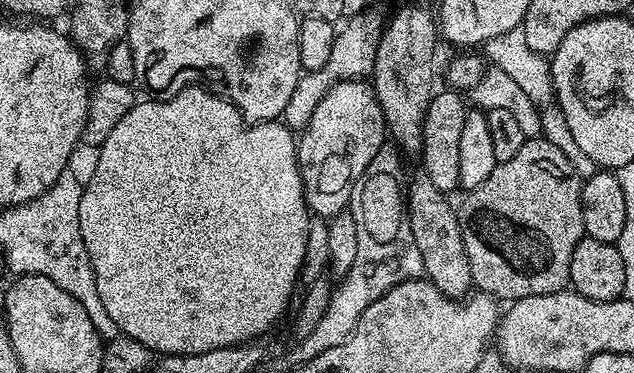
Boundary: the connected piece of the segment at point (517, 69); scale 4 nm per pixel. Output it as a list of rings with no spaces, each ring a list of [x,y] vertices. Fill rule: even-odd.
[[[516,27],[511,32],[505,32],[496,38],[487,40],[484,45],[484,56],[493,67],[504,70],[504,74],[508,74],[508,78],[514,79],[520,85],[520,90],[524,90],[524,94],[528,94],[528,98],[532,98],[532,106],[536,106],[536,110],[540,114],[542,136],[548,142],[552,142],[552,146],[556,146],[556,150],[560,150],[560,154],[564,154],[568,158],[568,162],[572,162],[578,175],[585,178],[595,171],[596,167],[592,159],[576,146],[575,139],[569,133],[564,110],[561,109],[557,94],[554,92],[551,61],[545,56],[536,54],[536,50],[532,50],[528,46],[528,42],[524,42],[521,27]]]

